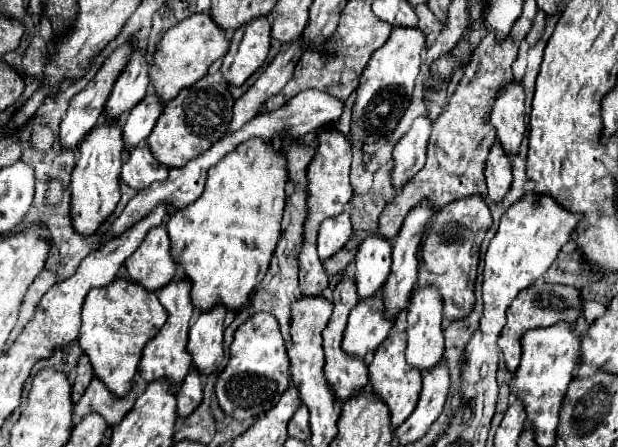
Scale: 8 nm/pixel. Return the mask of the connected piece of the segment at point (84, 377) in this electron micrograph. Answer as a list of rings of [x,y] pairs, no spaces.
[[[83,354],[81,358],[79,358],[79,364],[77,364],[77,378],[75,378],[75,382],[73,382],[73,402],[77,402],[79,398],[81,398],[81,394],[85,392],[85,388],[89,386],[89,382],[91,382],[91,378],[93,378],[93,366],[91,366],[91,362],[89,362],[89,358]]]

